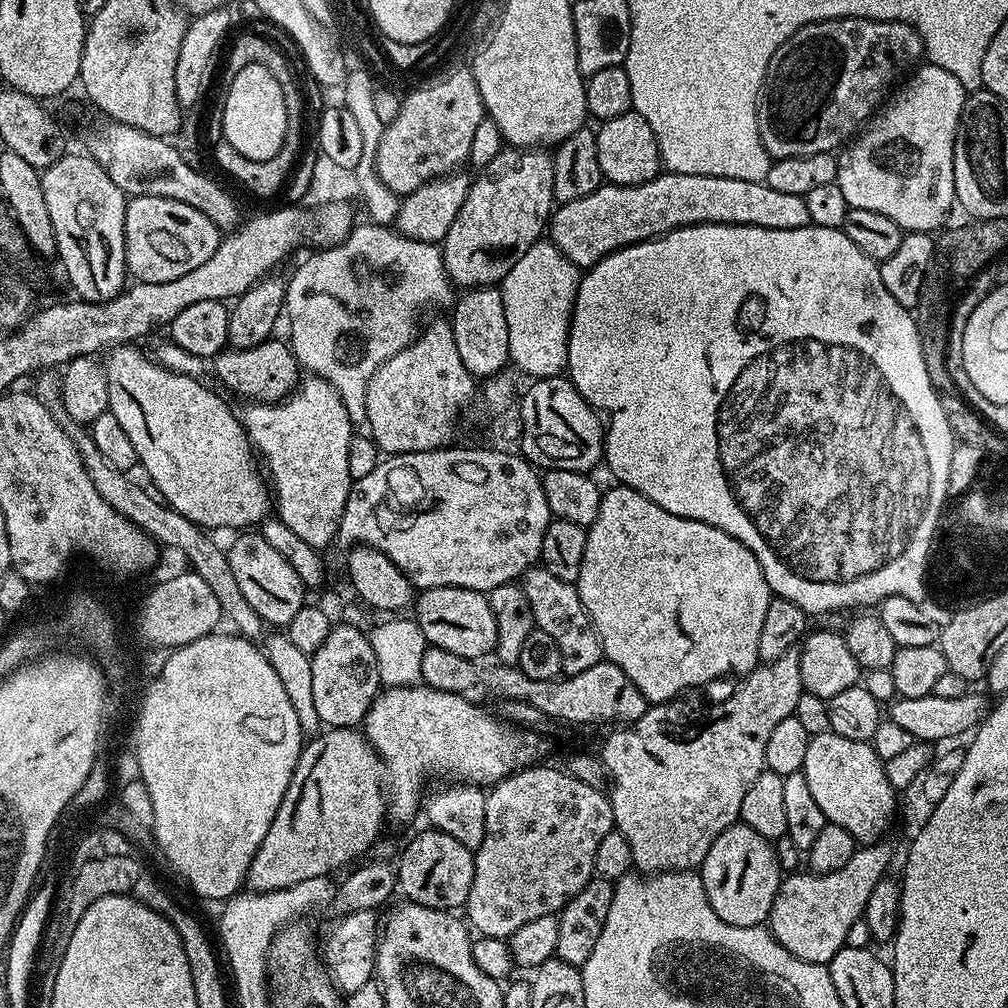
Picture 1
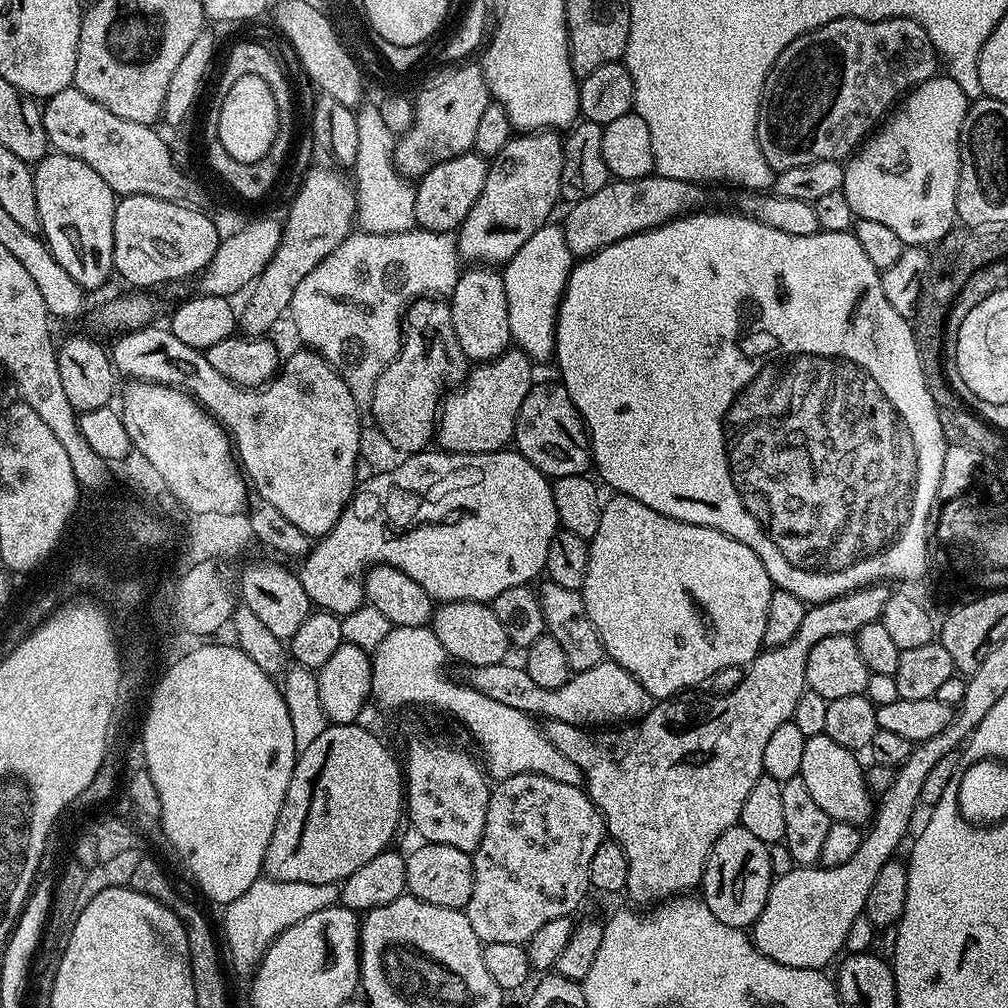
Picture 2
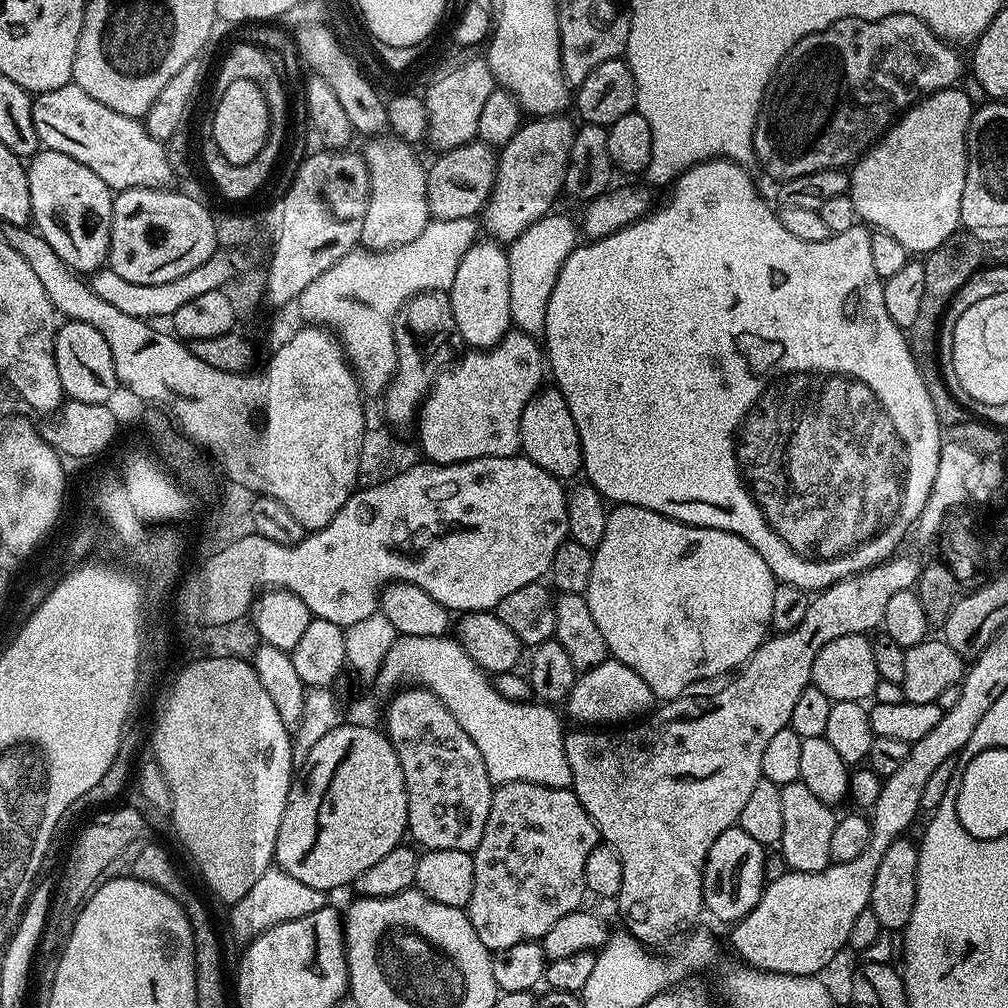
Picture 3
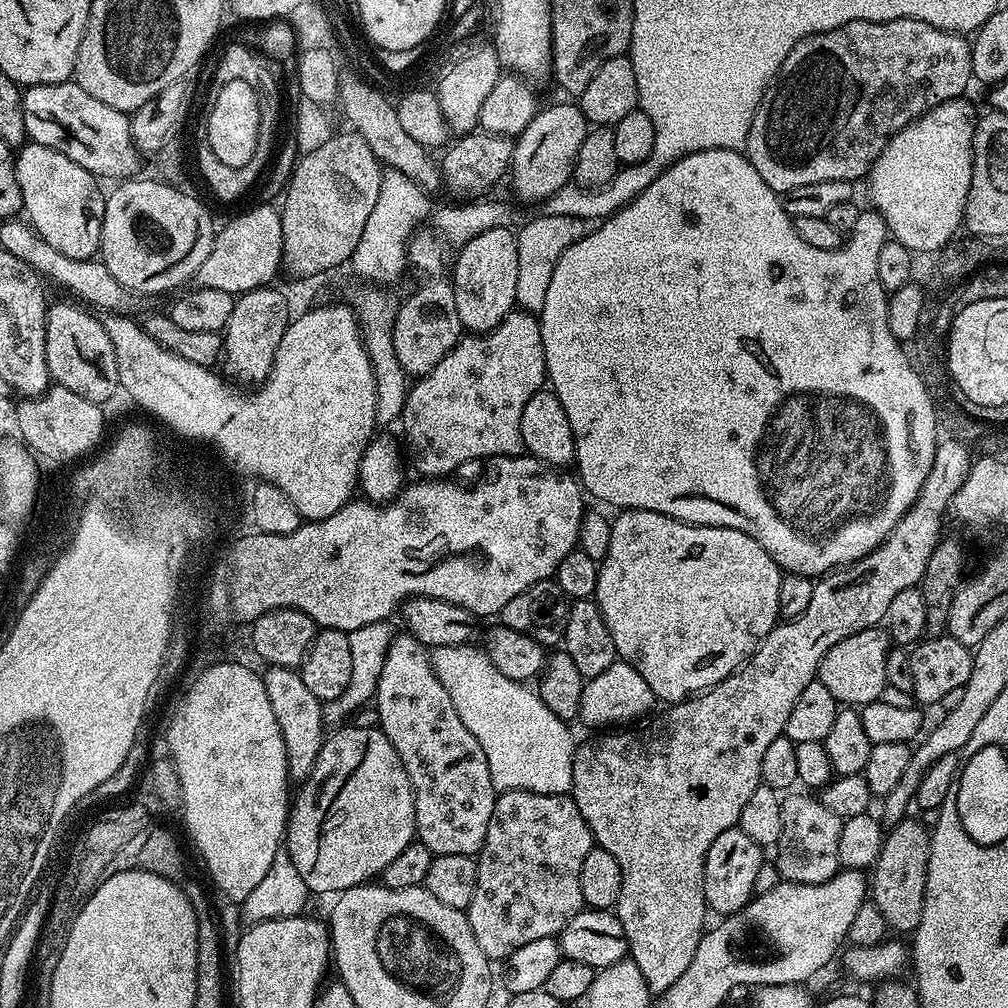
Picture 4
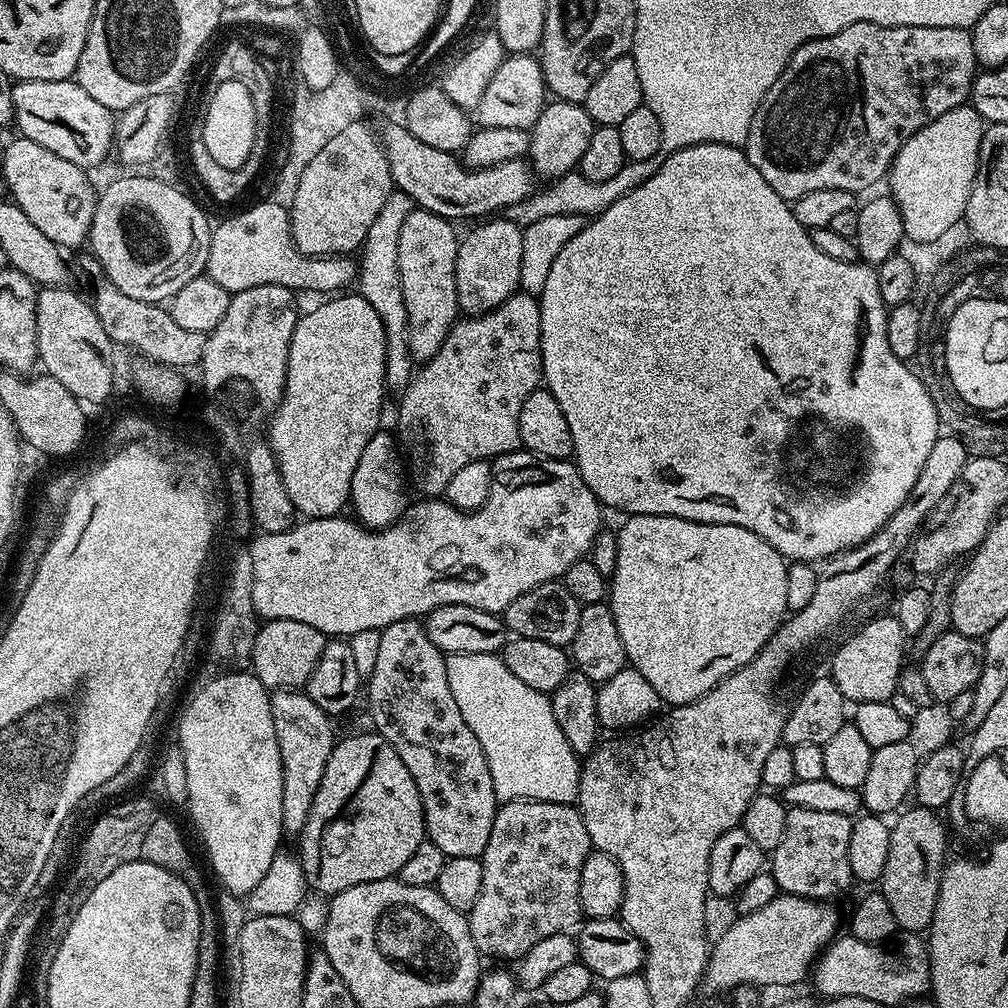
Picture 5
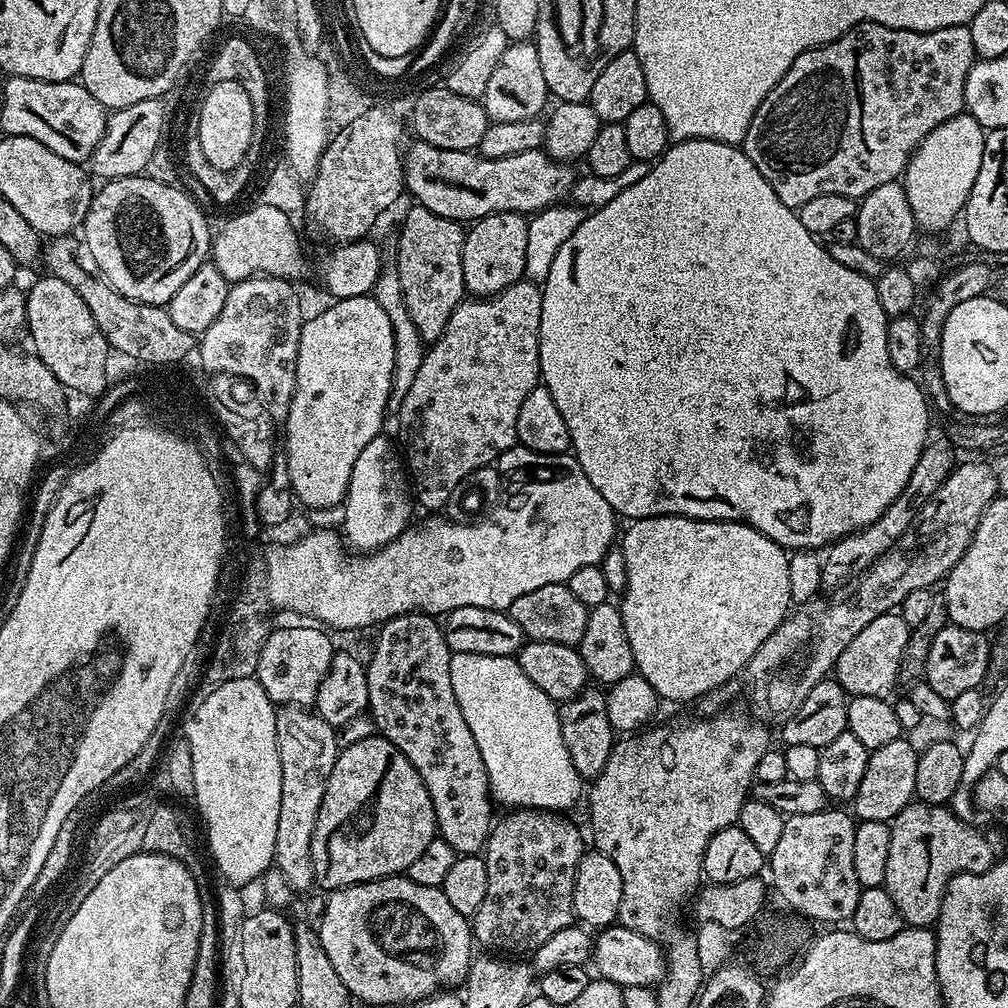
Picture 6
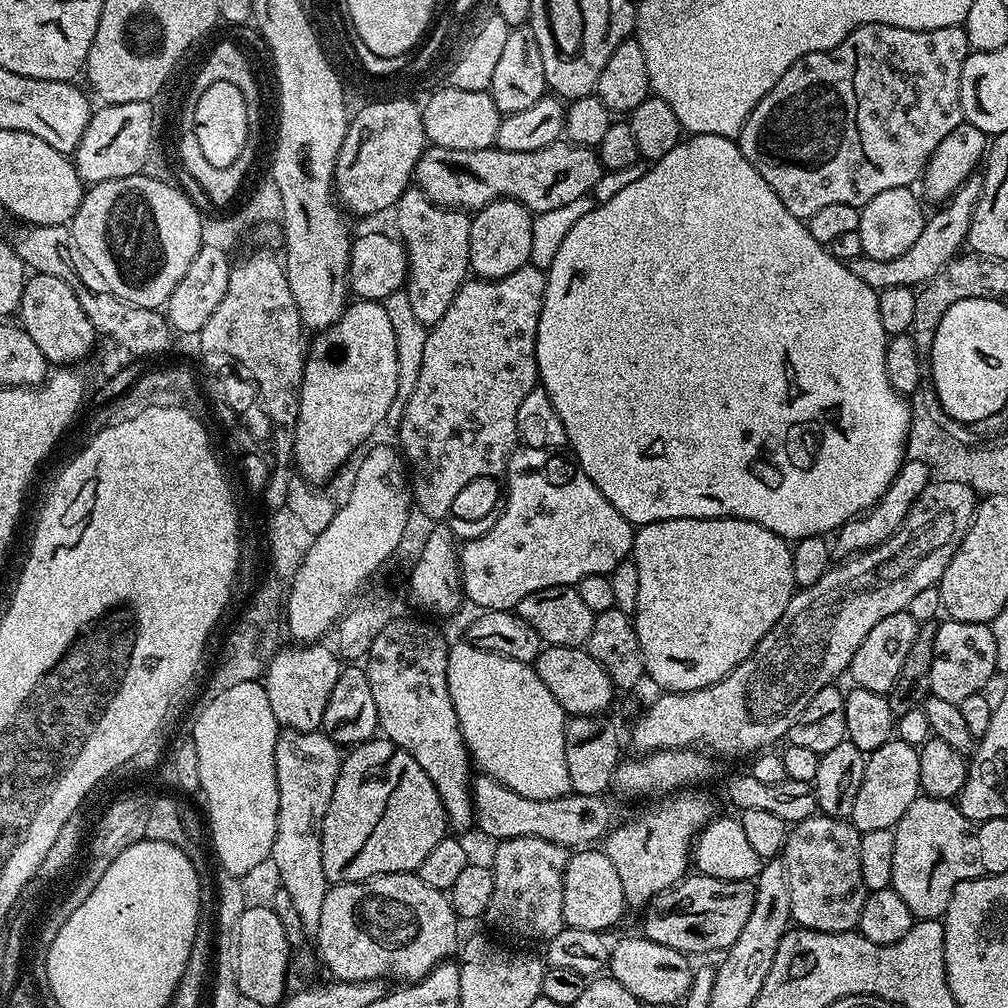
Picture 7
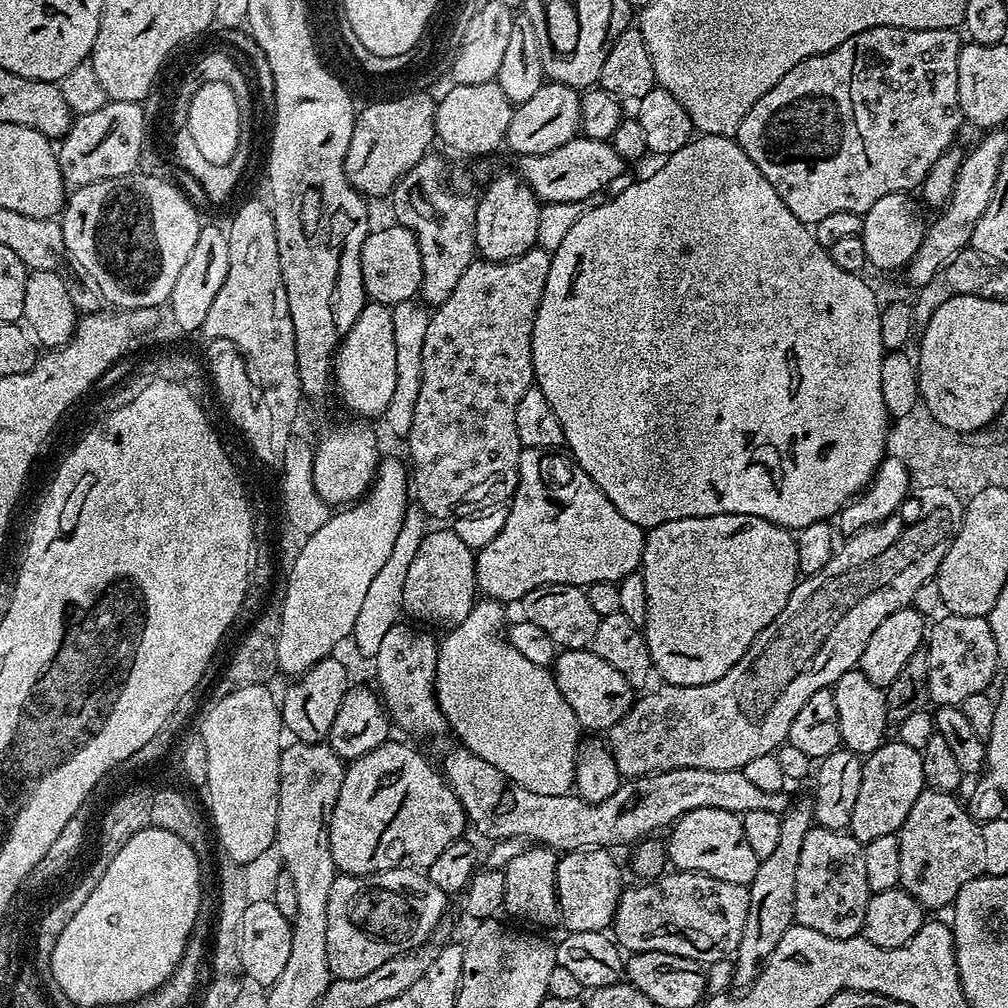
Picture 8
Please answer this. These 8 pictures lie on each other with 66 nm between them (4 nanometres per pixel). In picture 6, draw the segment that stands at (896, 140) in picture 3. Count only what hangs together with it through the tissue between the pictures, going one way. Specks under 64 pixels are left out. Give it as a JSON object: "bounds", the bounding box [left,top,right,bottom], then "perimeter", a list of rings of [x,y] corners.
{"bounds":[902,114,985,232],"perimeter":[[[961,114],[930,130],[916,147],[904,170],[902,187],[917,229],[938,232],[957,223],[970,198],[970,190],[974,190],[974,178],[978,178],[978,170],[982,170],[985,135],[985,128],[973,116]]]}

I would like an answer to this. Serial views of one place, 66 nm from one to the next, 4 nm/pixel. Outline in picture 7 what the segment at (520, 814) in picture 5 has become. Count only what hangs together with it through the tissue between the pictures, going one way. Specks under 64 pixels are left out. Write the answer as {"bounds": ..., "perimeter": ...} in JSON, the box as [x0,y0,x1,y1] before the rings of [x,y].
{"bounds":[486,836,569,940],"perimeter":[[[534,836],[501,840],[495,847],[496,853],[490,859],[494,874],[494,898],[490,898],[486,920],[494,927],[512,936],[521,936],[524,940],[552,940],[566,927],[562,892],[569,849],[558,842]]]}

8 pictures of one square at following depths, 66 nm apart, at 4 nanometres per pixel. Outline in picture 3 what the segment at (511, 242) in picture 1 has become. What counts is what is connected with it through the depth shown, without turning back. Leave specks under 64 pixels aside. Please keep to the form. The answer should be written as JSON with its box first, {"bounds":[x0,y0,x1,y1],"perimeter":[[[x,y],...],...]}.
{"bounds":[482,114,576,241],"perimeter":[[[561,114],[529,119],[499,149],[494,186],[482,213],[483,231],[485,228],[493,241],[516,240],[522,230],[553,211],[556,195],[564,192],[566,166],[576,137],[576,128],[566,117]]]}

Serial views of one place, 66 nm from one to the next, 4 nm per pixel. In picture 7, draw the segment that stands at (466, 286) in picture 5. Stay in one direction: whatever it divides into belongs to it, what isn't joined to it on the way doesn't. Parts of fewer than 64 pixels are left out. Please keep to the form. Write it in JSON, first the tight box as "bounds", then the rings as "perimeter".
{"bounds":[469,200,533,280],"perimeter":[[[495,200],[471,217],[469,269],[481,280],[506,278],[531,261],[530,234],[533,213],[517,200]]]}

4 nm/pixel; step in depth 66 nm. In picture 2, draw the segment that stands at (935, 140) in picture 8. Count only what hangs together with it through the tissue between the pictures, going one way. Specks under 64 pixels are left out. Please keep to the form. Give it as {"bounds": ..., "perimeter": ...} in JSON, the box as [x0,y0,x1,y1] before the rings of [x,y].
{"bounds":[756,16,937,172],"perimeter":[[[843,16],[834,22],[826,22],[794,38],[794,42],[778,54],[774,66],[768,71],[756,123],[758,146],[776,172],[790,170],[790,166],[806,166],[810,162],[843,161],[855,153],[901,97],[937,72],[936,48],[918,22],[901,16],[889,20]]]}

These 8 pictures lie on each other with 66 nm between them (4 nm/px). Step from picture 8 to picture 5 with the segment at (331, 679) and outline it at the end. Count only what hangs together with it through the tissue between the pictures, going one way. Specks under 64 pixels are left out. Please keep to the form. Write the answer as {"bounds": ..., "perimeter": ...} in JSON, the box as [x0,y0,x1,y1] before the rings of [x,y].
{"bounds":[251,620,326,689],"perimeter":[[[264,620],[256,629],[251,671],[264,683],[265,688],[303,689],[308,683],[318,658],[322,658],[326,638],[314,626],[293,620]]]}

